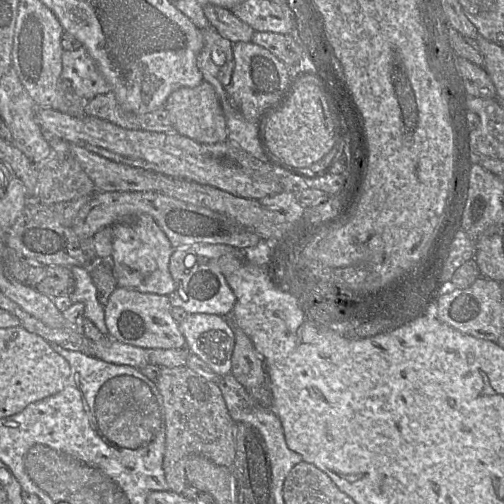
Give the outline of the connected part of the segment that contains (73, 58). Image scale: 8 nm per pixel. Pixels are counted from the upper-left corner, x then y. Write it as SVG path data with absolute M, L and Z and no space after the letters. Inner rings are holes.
M83 45L74 51L63 50L61 59L61 79L72 82L73 93L77 96L91 100L98 94L111 91L111 86Z

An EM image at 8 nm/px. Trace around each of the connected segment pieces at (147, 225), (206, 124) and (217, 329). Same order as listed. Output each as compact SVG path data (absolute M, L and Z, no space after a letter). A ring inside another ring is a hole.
M142 214L132 221L113 224L112 229L110 262L117 286L159 295L173 292L175 281L169 272L169 259L174 248L155 220Z
M207 81L195 87L181 87L173 91L168 97L164 108L168 111L174 131L198 143L215 144L228 140L226 119L213 86Z
M194 313L179 323L186 347L218 375L232 370L232 353L235 344L234 326L223 316Z

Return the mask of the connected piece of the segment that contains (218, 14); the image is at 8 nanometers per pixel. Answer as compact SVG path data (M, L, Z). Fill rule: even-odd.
M207 3L203 6L203 13L210 25L214 27L222 37L232 43L251 42L254 30L236 17L232 11Z

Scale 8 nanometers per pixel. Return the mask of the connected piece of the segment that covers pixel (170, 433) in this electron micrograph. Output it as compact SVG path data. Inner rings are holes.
M187 366L160 367L157 387L163 397L166 448L163 469L169 490L181 494L190 485L185 473L190 455L203 455L217 465L231 468L236 455L236 422L232 419L219 386Z

